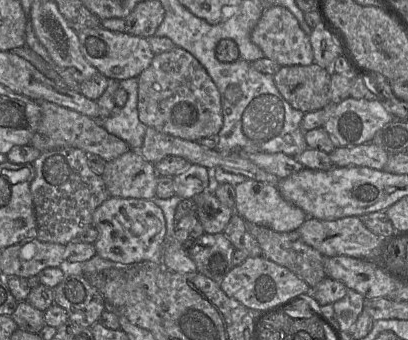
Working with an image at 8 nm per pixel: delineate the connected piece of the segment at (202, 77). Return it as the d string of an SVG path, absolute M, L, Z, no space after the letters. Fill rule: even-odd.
M175 46L172 50L163 52L161 54L155 55L151 64L145 69L138 77L138 101L137 101L137 109L138 109L138 118L141 123L143 123L146 127L154 128L155 130L178 137L188 141L198 142L199 140L207 137L217 137L223 126L223 111L221 104L221 96L218 88L215 83L208 75L206 69L202 66L202 64L188 51L183 48Z

